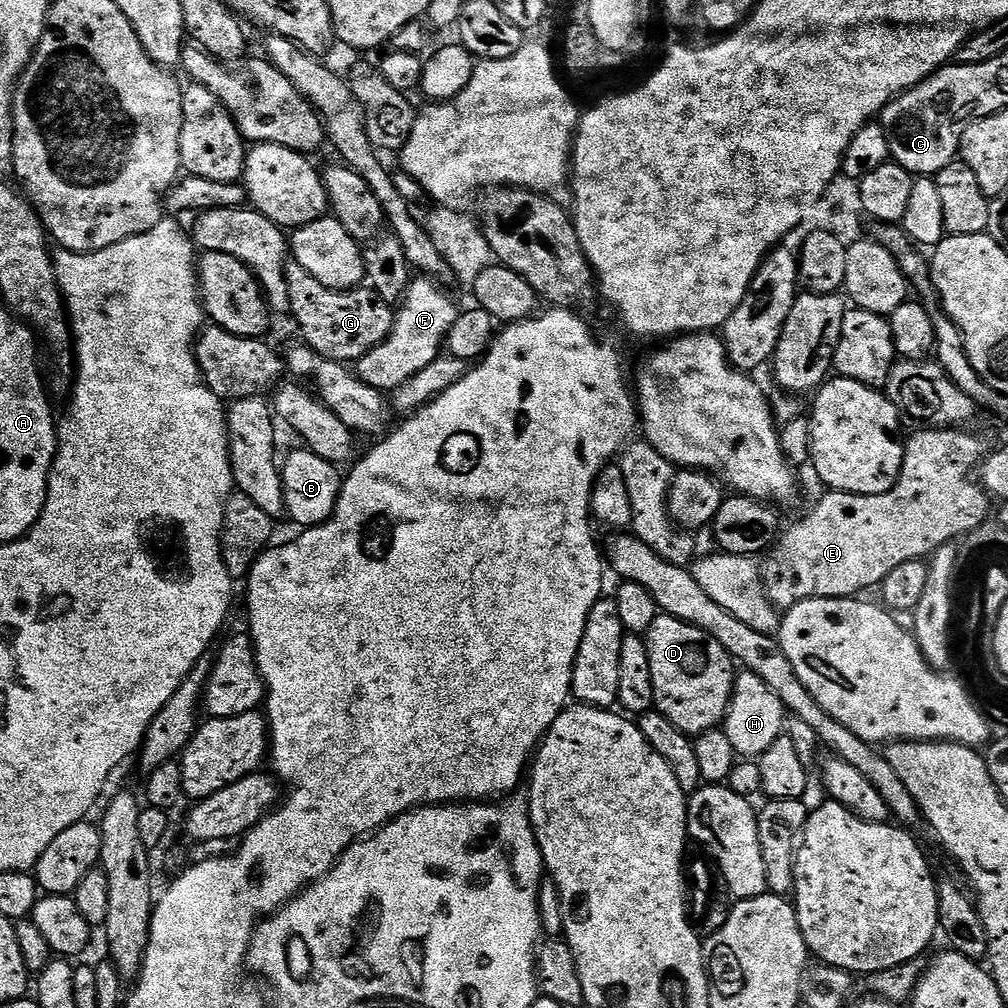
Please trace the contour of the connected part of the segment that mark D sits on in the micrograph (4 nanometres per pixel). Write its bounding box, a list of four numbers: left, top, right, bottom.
[646,614,738,738]

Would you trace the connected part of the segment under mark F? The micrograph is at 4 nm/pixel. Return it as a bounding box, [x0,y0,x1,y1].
[354,278,461,394]

